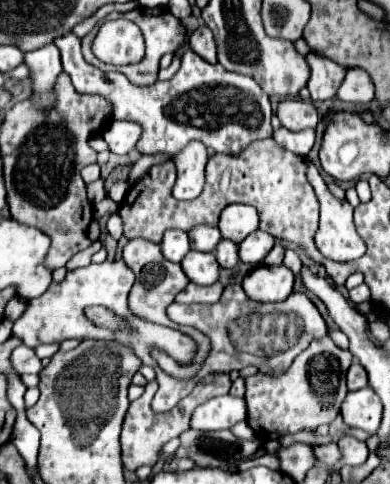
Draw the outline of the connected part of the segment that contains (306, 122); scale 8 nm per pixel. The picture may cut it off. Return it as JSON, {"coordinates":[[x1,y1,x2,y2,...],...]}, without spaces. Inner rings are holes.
{"coordinates":[[299,98,279,102,277,116,279,116,281,124,287,130,293,130,293,132,307,130,307,128,315,128,317,122,319,122,319,116,317,116,315,106,311,102,299,100]]}

